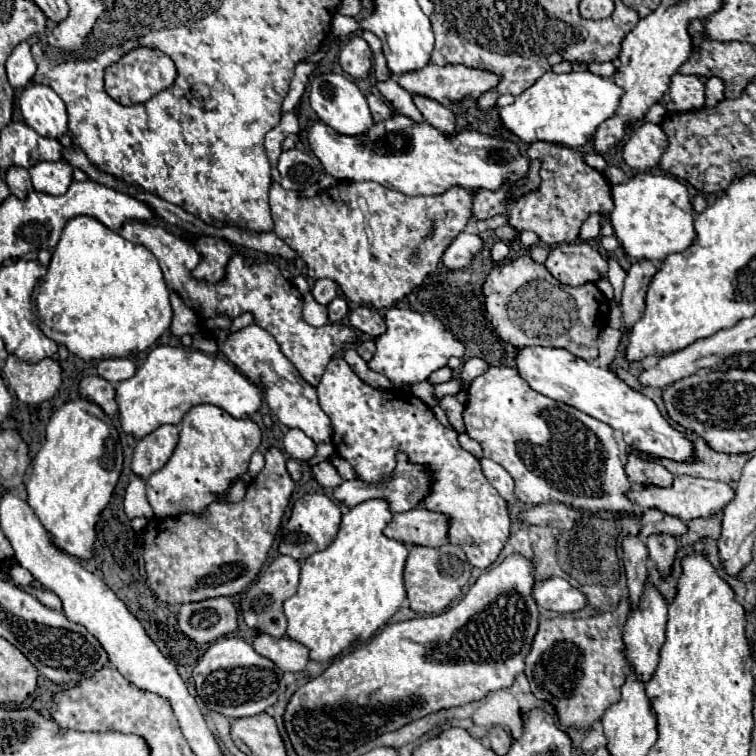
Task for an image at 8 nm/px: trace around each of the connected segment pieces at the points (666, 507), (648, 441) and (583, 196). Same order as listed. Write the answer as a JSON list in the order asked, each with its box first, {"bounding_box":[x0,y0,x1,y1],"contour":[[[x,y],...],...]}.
[{"bounding_box":[627,476,735,522],"contour":[[[675,476],[673,484],[663,488],[663,486],[633,486],[627,492],[629,500],[633,500],[637,506],[641,506],[643,510],[647,508],[657,508],[665,514],[671,514],[675,518],[681,518],[683,522],[691,520],[691,518],[709,518],[711,514],[723,510],[729,500],[735,496],[733,488],[725,482],[713,482],[713,480],[703,480],[703,478],[693,478],[693,476]]]},{"bounding_box":[515,346,693,462],"contour":[[[553,346],[519,348],[515,356],[515,366],[519,370],[519,376],[527,380],[527,384],[535,392],[575,406],[577,410],[609,424],[611,428],[619,428],[631,448],[655,458],[671,458],[677,462],[693,460],[693,444],[669,426],[669,422],[657,410],[655,402],[645,394],[629,388],[611,370],[593,366],[583,358],[577,358],[569,350]]]},{"bounding_box":[473,142,613,246],"contour":[[[533,142],[529,150],[525,152],[529,160],[541,162],[541,182],[535,190],[515,198],[513,190],[527,184],[527,178],[521,178],[517,182],[505,182],[497,190],[479,190],[473,198],[473,214],[477,220],[487,220],[499,214],[505,214],[509,218],[509,226],[513,226],[517,232],[521,230],[533,230],[543,244],[555,246],[563,242],[573,242],[579,238],[581,224],[595,212],[609,214],[613,208],[611,198],[611,186],[605,180],[605,176],[593,168],[589,168],[583,160],[583,154],[579,150],[557,146],[549,142]]]}]

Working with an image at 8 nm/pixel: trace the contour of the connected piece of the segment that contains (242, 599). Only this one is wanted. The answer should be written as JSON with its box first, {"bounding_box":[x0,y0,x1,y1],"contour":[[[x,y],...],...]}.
{"bounding_box":[239,556,299,638],"contour":[[[277,556],[269,566],[263,568],[261,576],[245,592],[239,594],[239,612],[243,614],[245,624],[255,632],[271,634],[275,638],[285,636],[287,620],[283,616],[283,600],[287,600],[297,592],[297,582],[299,582],[299,562],[293,560],[291,556]]]}

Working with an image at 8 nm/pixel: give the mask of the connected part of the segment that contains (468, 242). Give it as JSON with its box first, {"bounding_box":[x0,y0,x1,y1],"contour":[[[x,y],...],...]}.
{"bounding_box":[443,232,483,270],"contour":[[[461,232],[453,242],[451,246],[445,250],[443,254],[443,264],[449,268],[449,270],[461,270],[465,268],[473,256],[483,248],[483,242],[477,234],[469,234],[469,232]]]}

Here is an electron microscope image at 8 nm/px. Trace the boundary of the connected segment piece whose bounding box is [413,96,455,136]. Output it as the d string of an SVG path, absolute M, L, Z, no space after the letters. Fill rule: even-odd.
M415 96L413 100L415 100L415 106L419 108L419 112L423 114L427 124L437 128L445 136L455 134L455 116L453 116L453 112L449 108L441 106L439 102L435 102L431 98L423 98L423 96Z

